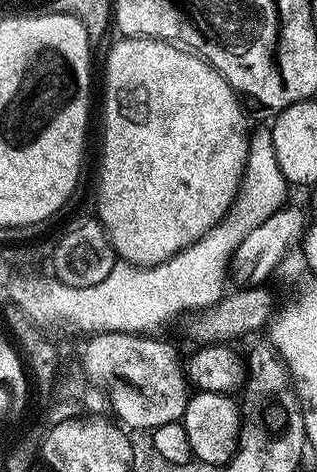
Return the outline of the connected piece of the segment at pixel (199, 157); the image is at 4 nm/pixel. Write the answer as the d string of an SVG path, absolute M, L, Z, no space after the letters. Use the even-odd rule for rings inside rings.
M122 37L110 49L110 54L106 57L106 102L102 105L102 174L98 177L98 213L97 220L102 222L102 226L106 229L106 234L110 236L110 242L114 244L114 252L121 260L129 261L132 265L159 265L168 259L172 259L172 255L176 255L184 247L188 247L192 243L196 243L196 239L200 239L212 227L220 224L228 210L234 202L240 188L243 178L243 170L246 168L246 149L250 146L250 138L248 136L248 128L246 129L246 113L242 110L243 102L240 100L239 94L235 93L232 86L224 79L224 75L220 75L218 69L214 69L197 53L187 51L185 48L179 47L177 44L168 41L157 41L155 37Z

